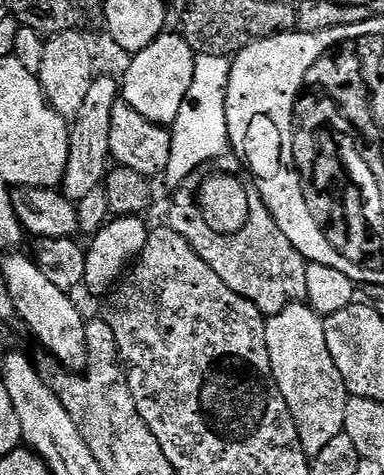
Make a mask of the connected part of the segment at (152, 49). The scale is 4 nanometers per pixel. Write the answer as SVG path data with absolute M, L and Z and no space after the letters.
M182 35L158 36L152 44L145 46L145 50L130 57L131 65L127 73L121 76L121 99L129 102L137 114L145 114L149 122L171 126L193 82L195 58L194 50L186 44Z

